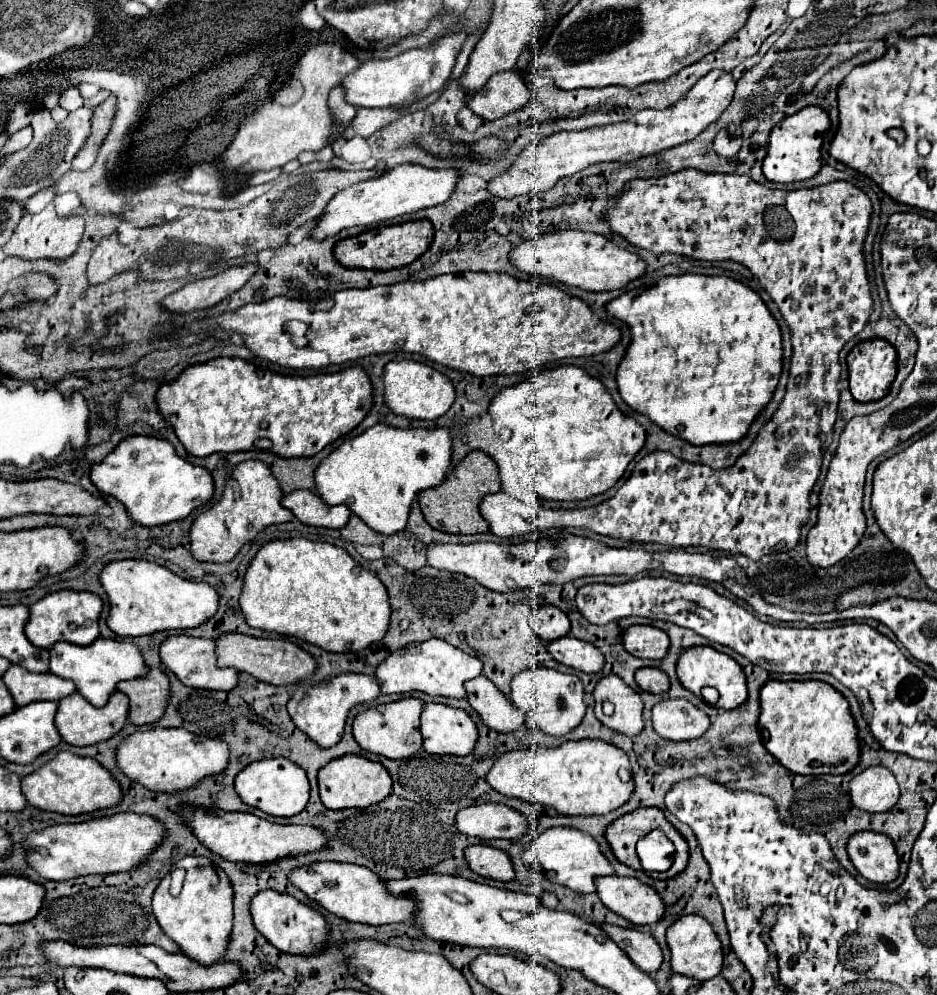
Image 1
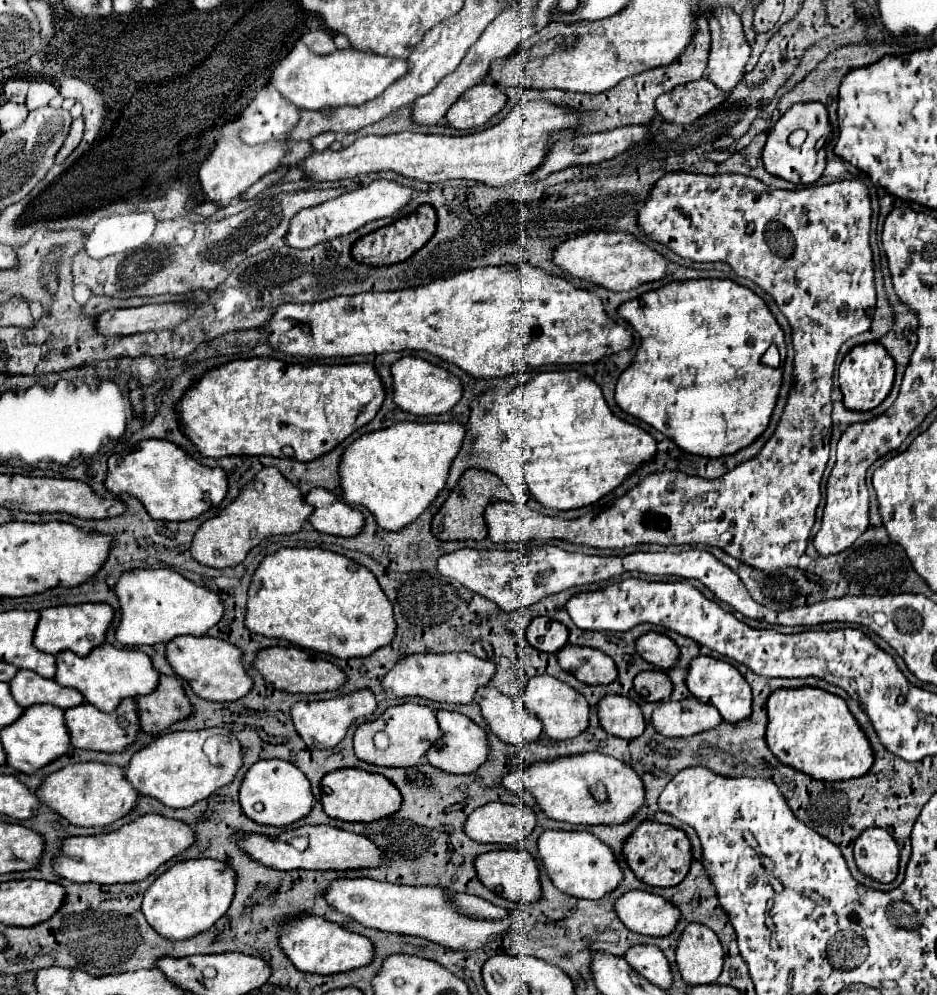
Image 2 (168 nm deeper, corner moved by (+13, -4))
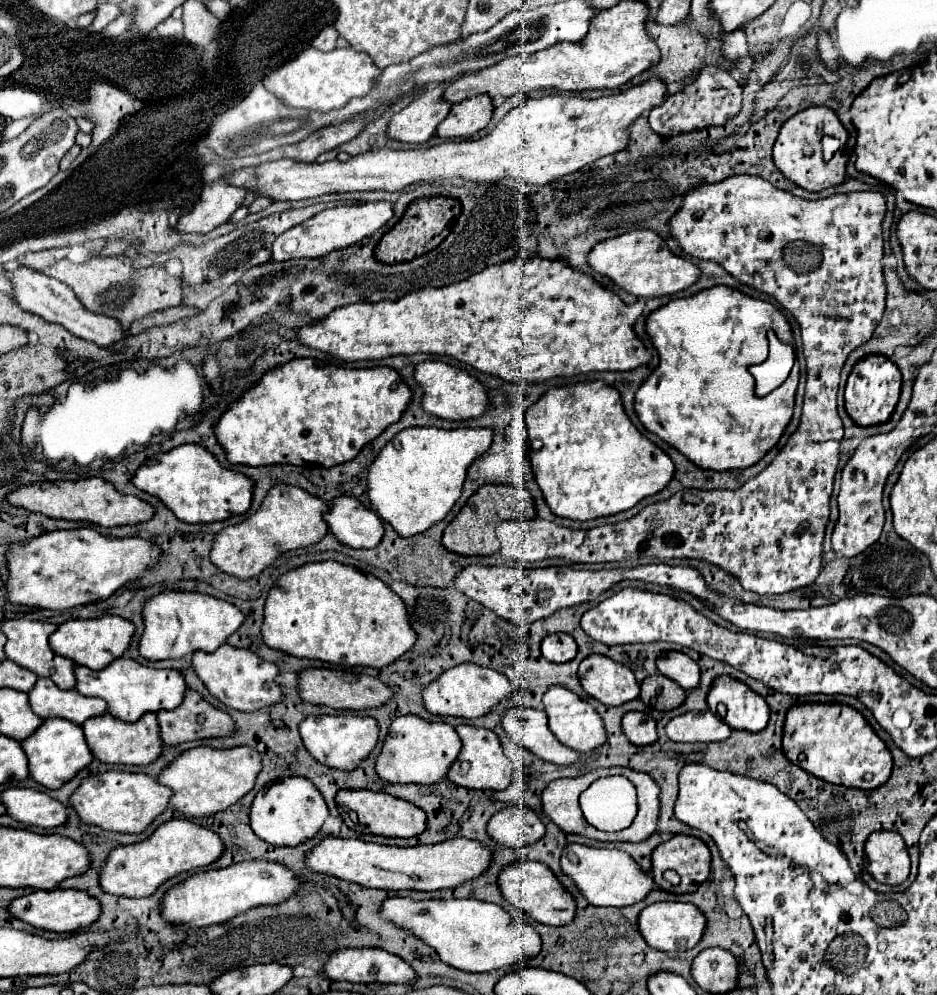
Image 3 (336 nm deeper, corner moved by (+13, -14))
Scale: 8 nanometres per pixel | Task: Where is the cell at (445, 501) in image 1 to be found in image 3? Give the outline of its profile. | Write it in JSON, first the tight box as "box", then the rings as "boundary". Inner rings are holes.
{"box":[443,484,535,556],"boundary":[[[487,484],[481,486],[461,508],[461,512],[455,516],[455,520],[445,528],[443,534],[443,546],[451,552],[463,554],[463,556],[487,556],[499,550],[499,540],[495,536],[495,528],[503,520],[529,520],[535,516],[535,504],[531,494],[525,488],[515,488],[509,484]]]}

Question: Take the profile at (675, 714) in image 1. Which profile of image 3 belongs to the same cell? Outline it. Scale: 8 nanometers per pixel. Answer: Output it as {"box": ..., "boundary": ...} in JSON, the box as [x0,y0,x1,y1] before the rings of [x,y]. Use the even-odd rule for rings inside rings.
{"box":[665,712,731,742],"boundary":[[[685,712],[667,722],[665,734],[673,742],[721,742],[729,738],[731,728],[711,712]]]}

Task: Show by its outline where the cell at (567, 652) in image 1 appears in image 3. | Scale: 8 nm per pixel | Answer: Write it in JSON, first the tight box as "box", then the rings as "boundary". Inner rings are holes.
{"box":[577,654,639,706],"boundary":[[[603,654],[587,656],[577,670],[583,690],[607,706],[621,706],[639,696],[633,672]]]}

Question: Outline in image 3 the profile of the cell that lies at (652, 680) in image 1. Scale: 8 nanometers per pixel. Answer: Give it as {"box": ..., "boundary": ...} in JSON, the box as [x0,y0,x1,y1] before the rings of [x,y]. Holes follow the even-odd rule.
{"box":[639,674,685,710],"boundary":[[[653,674],[653,676],[647,676],[641,682],[639,698],[645,704],[649,704],[649,700],[655,698],[655,708],[657,710],[673,710],[685,700],[685,690],[677,682],[669,680],[667,676]]]}

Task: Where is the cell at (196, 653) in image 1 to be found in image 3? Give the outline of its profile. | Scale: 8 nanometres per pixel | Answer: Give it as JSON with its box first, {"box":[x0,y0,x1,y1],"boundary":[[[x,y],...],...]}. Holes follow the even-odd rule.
{"box":[191,644,283,712],"boundary":[[[221,644],[217,652],[193,652],[191,668],[199,676],[199,680],[205,684],[209,694],[233,710],[255,712],[279,702],[283,696],[281,688],[275,682],[277,666],[259,658],[251,650],[239,650],[229,644]]]}

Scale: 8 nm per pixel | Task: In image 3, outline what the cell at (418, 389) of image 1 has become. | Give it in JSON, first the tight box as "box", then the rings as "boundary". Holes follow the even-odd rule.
{"box":[415,362,487,420],"boundary":[[[423,362],[415,366],[415,382],[421,386],[423,396],[421,396],[421,408],[437,418],[443,420],[467,420],[481,416],[487,408],[487,392],[485,388],[471,378],[467,372],[449,366],[445,362]]]}

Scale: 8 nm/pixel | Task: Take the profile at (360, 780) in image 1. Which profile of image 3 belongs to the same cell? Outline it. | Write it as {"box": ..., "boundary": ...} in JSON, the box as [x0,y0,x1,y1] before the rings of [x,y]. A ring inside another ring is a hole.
{"box":[335,790,425,838],"boundary":[[[341,790],[335,796],[335,802],[339,808],[347,806],[351,814],[341,810],[343,822],[357,834],[377,834],[377,836],[397,836],[397,838],[411,838],[425,830],[425,812],[417,808],[415,804],[395,798],[391,794],[383,792],[371,792],[371,790]]]}

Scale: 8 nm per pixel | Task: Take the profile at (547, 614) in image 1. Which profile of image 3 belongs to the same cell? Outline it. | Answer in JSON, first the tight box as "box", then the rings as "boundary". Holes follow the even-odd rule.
{"box":[541,634,577,662],"boundary":[[[549,634],[541,642],[541,654],[549,662],[569,662],[577,654],[577,644],[569,634]]]}

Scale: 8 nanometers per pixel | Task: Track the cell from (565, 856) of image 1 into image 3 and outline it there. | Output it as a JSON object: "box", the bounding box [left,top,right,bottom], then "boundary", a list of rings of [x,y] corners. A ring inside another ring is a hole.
{"box":[561,844,653,906],"boundary":[[[569,844],[561,854],[561,870],[569,876],[585,900],[593,906],[629,906],[643,900],[653,890],[653,878],[635,864],[635,860],[621,850],[593,848],[585,844]]]}

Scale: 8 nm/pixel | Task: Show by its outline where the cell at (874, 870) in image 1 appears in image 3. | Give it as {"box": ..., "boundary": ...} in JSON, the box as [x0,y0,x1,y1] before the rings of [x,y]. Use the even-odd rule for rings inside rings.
{"box":[865,832,909,886],"boundary":[[[873,832],[865,842],[865,868],[881,884],[897,886],[909,876],[909,854],[897,832]]]}

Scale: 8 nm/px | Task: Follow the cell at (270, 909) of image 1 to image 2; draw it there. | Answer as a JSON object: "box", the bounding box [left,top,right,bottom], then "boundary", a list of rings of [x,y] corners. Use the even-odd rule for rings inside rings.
{"box":[281,916,375,974],"boundary":[[[301,916],[301,918],[291,918],[283,926],[283,936],[281,936],[281,948],[285,954],[293,960],[293,964],[301,972],[313,972],[313,974],[337,974],[337,972],[349,972],[357,970],[361,966],[367,966],[375,958],[375,946],[369,942],[369,938],[349,932],[333,922],[327,922],[323,918],[315,916]]]}

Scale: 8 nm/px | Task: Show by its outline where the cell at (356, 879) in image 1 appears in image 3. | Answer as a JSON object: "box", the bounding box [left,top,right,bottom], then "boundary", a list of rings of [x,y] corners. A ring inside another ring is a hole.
{"box":[377,898,541,972],"boundary":[[[387,898],[379,904],[377,916],[389,920],[401,930],[409,930],[413,936],[429,944],[439,958],[459,970],[489,972],[515,962],[529,960],[541,948],[537,932],[519,920],[513,920],[501,906],[475,898],[465,900],[411,900],[411,898]]]}

